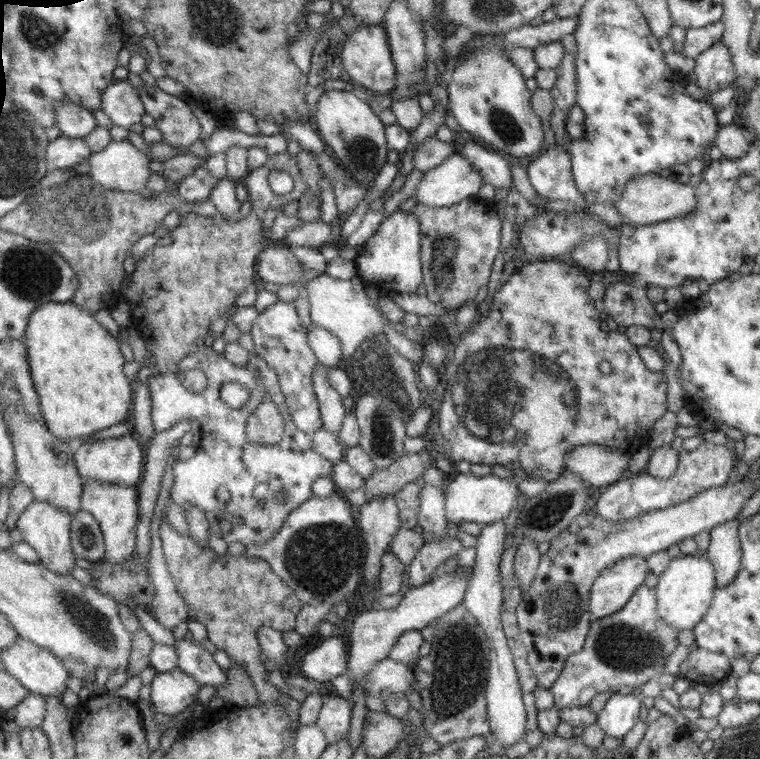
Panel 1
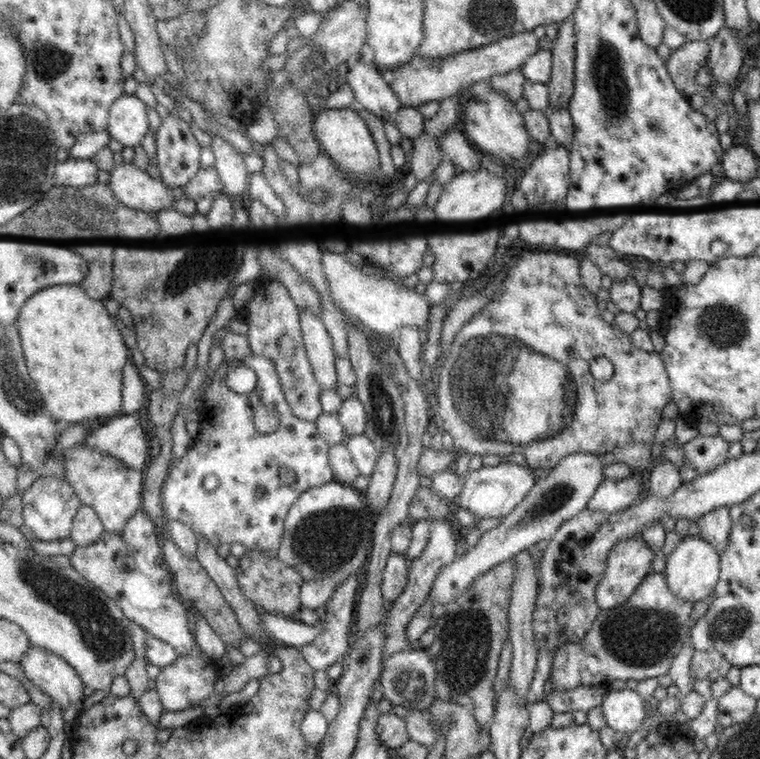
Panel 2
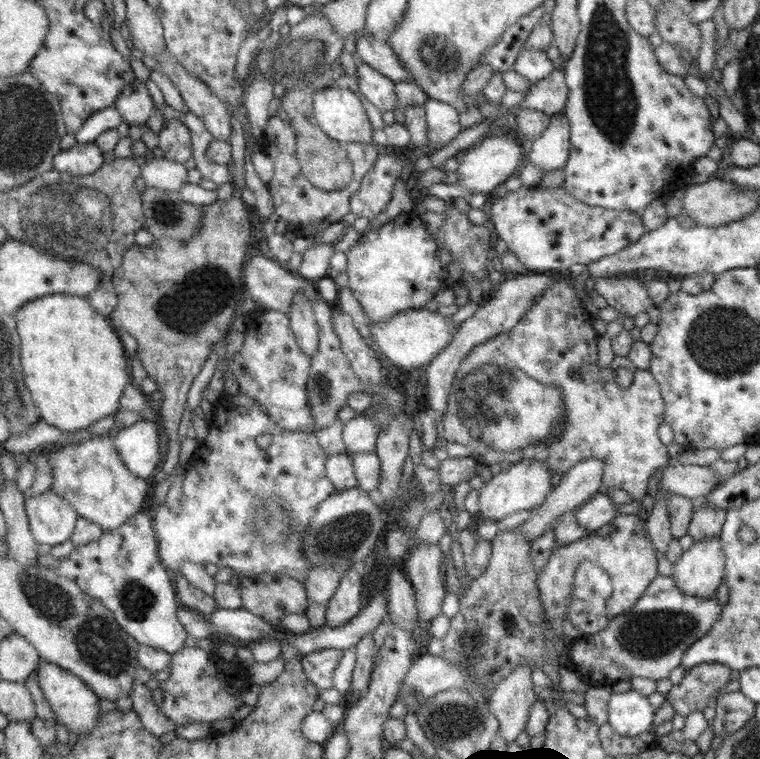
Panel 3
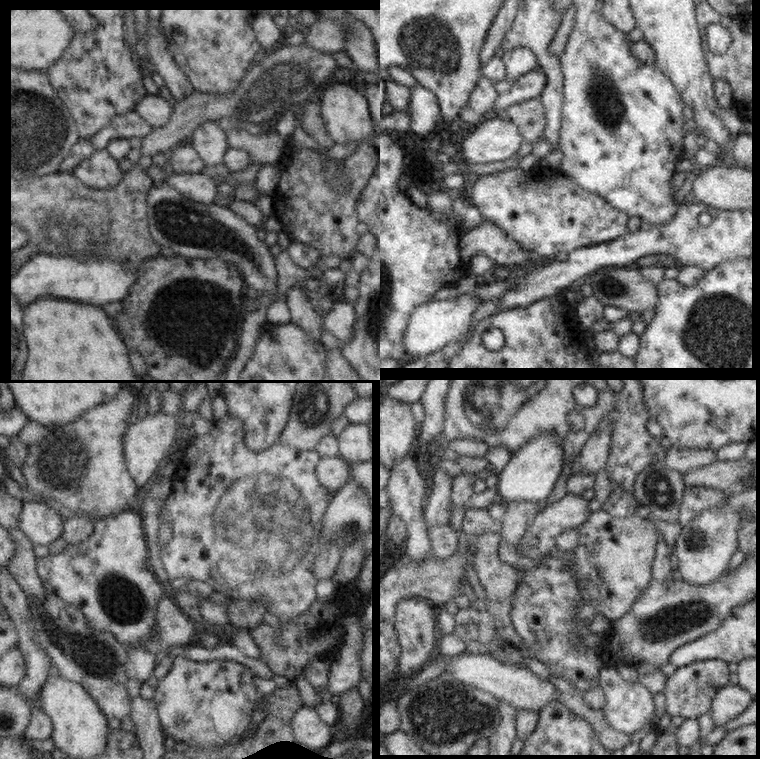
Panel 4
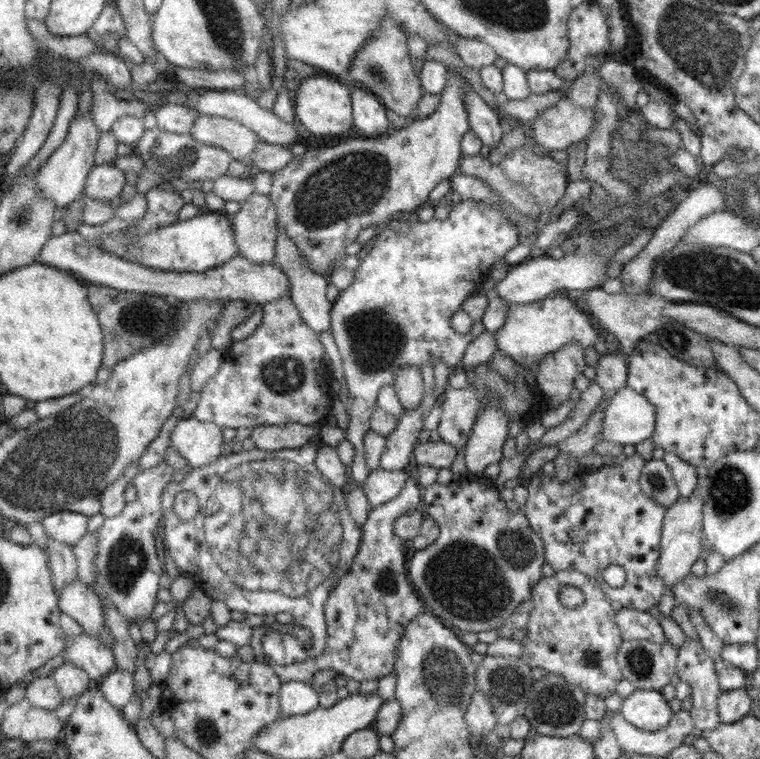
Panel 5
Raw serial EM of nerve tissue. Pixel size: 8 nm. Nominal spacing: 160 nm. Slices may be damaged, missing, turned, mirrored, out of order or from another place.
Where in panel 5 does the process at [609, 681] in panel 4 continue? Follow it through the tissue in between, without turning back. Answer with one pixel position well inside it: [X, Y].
[646, 709]

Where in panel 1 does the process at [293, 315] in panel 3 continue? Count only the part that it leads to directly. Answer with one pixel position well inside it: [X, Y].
[332, 414]

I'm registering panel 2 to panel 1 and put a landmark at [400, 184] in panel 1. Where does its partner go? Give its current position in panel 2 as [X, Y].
[401, 213]

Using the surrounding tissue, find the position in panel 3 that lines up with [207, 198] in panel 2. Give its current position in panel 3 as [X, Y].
[206, 173]

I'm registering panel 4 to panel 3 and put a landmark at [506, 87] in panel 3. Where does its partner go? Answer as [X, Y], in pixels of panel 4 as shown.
[497, 75]

